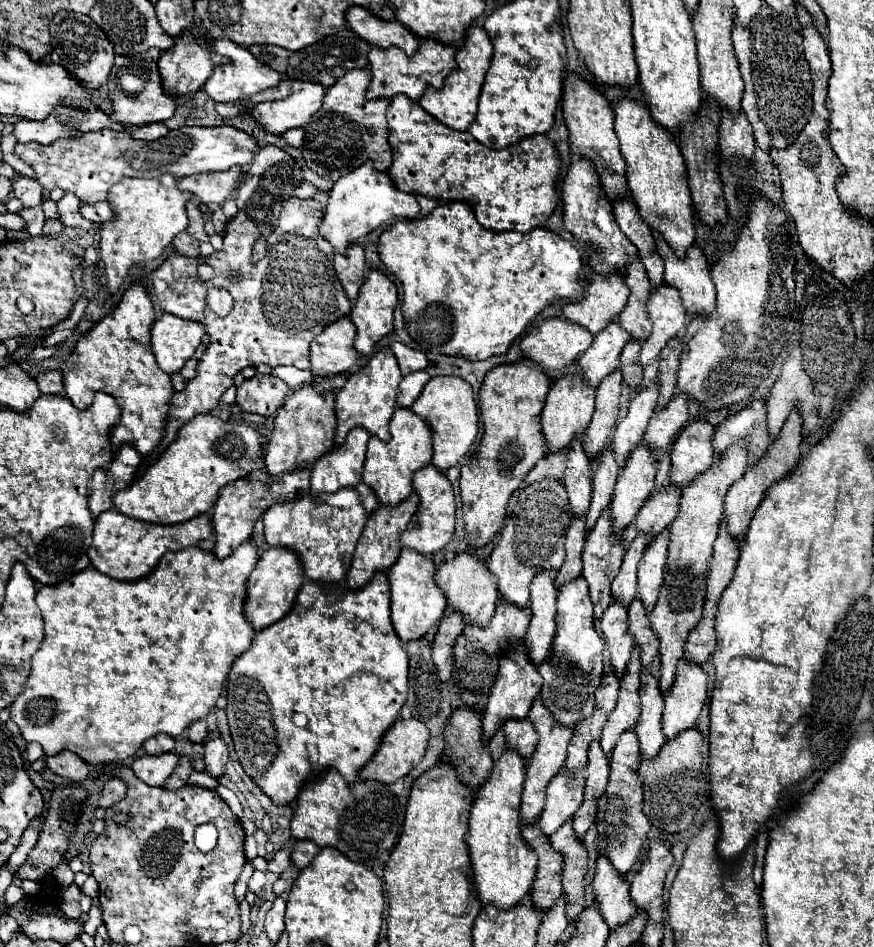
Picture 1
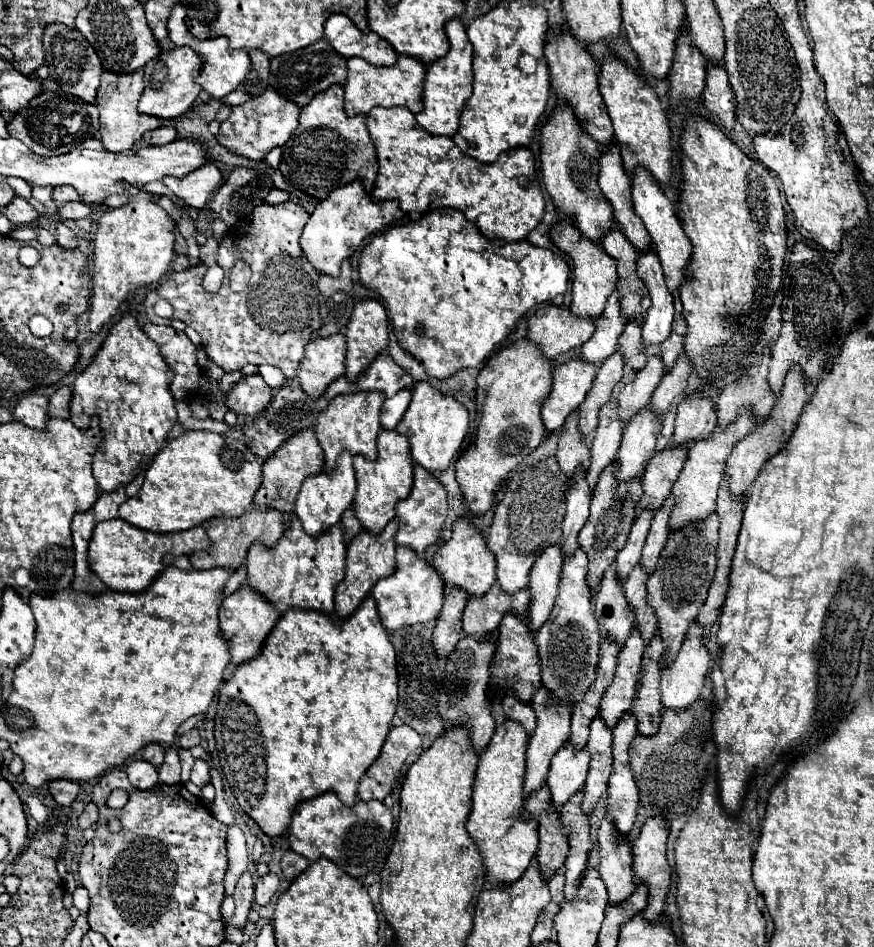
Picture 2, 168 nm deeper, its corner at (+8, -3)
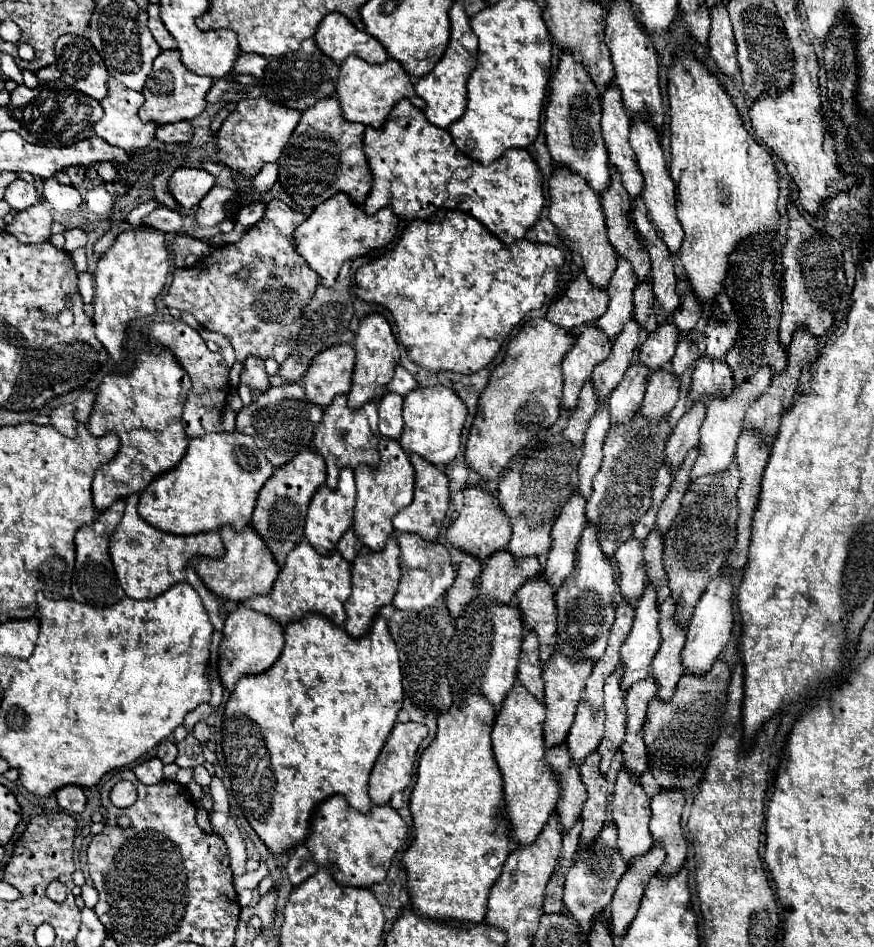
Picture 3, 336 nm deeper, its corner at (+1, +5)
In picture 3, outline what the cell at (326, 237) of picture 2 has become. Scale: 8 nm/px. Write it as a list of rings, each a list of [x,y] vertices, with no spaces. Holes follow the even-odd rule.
[[[337,193],[321,207],[317,207],[295,231],[295,251],[305,259],[305,263],[319,275],[319,283],[323,287],[331,287],[337,279],[337,273],[345,261],[353,261],[357,257],[367,255],[369,251],[381,249],[389,245],[397,233],[399,219],[391,209],[381,209],[375,215],[367,215],[361,207],[353,205],[345,193]]]

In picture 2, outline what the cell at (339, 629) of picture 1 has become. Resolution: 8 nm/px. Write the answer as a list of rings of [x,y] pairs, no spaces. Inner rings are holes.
[[[368,595],[350,617],[322,617],[320,611],[302,611],[302,609],[300,611],[286,611],[280,617],[280,621],[276,623],[276,627],[270,631],[270,635],[266,637],[266,641],[262,645],[262,653],[258,653],[256,657],[252,657],[246,663],[236,665],[232,677],[226,679],[222,689],[220,689],[218,709],[216,709],[216,719],[214,719],[214,723],[216,723],[214,737],[216,737],[216,747],[218,747],[222,771],[228,779],[240,807],[244,809],[244,813],[248,813],[264,829],[264,833],[268,833],[270,837],[278,837],[290,825],[294,807],[304,799],[312,799],[324,791],[334,791],[344,805],[354,805],[358,783],[360,783],[362,775],[366,773],[366,769],[376,761],[376,757],[384,745],[384,739],[390,731],[396,707],[398,707],[396,651],[390,643],[388,631],[380,623],[376,599],[372,595]]]

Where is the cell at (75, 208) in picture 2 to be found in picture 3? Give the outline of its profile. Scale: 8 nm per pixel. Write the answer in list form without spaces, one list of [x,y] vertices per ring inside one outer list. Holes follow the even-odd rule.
[[[49,177],[41,183],[41,193],[45,201],[61,215],[75,213],[83,207],[83,199],[73,185],[61,185],[55,177]]]

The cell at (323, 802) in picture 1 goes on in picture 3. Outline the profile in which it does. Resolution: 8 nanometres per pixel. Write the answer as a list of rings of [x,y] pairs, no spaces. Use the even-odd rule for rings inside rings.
[[[333,795],[317,809],[311,821],[311,835],[307,837],[305,845],[313,853],[319,867],[337,867],[331,875],[339,885],[371,887],[385,881],[395,853],[401,845],[405,845],[407,837],[409,827],[389,805],[373,805],[373,811],[363,815],[353,809],[343,795]]]

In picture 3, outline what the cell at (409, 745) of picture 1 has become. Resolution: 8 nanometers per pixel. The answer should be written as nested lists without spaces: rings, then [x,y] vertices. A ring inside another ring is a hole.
[[[397,721],[393,725],[391,735],[389,735],[387,743],[383,745],[383,749],[375,761],[375,767],[371,771],[371,777],[369,777],[369,797],[375,805],[387,805],[391,801],[393,793],[403,791],[411,783],[413,765],[417,759],[417,749],[425,737],[427,737],[427,727],[421,723],[413,723],[413,721],[399,723]]]

